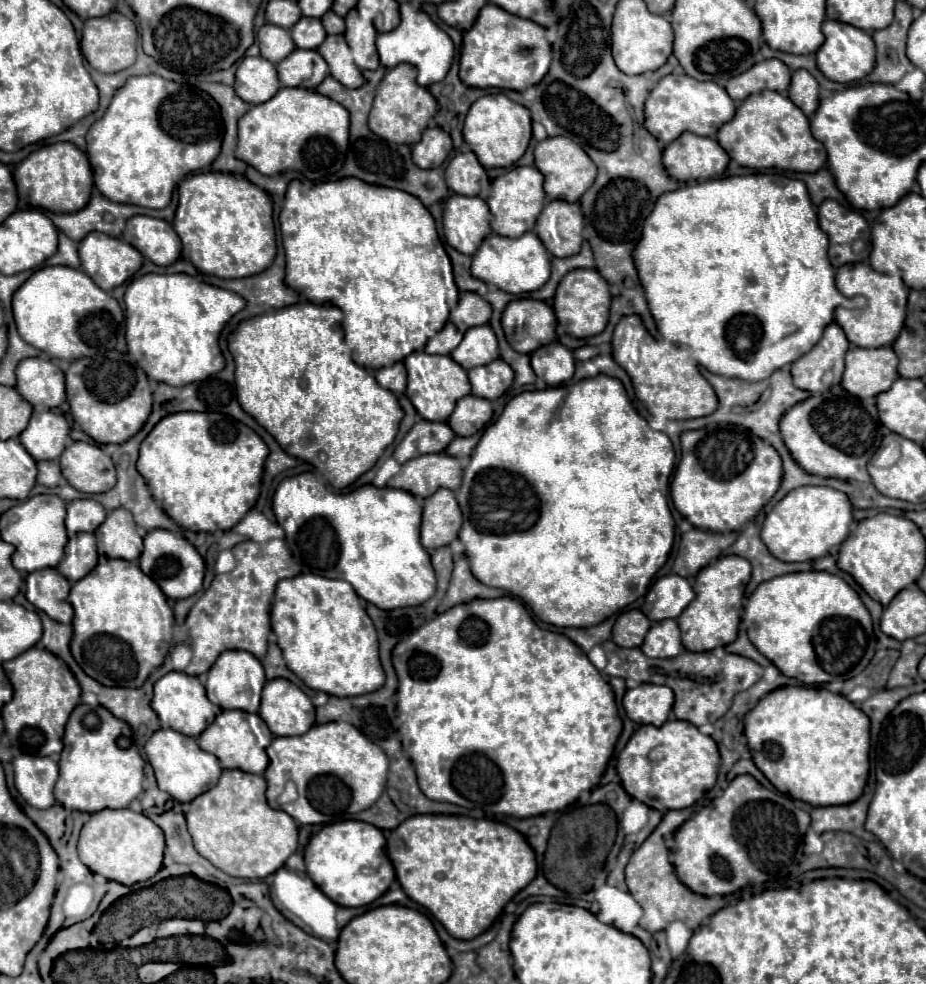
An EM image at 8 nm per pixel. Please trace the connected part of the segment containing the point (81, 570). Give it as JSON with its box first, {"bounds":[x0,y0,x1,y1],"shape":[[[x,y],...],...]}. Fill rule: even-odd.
{"bounds":[57,535,97,583],"shape":[[[77,535],[75,539],[69,539],[65,547],[65,559],[57,565],[57,571],[69,579],[69,583],[75,583],[83,579],[93,567],[97,565],[97,545],[95,535]]]}

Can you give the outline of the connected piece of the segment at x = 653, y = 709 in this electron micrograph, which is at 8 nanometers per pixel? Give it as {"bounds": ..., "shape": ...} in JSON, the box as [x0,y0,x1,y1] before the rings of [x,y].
{"bounds":[623,683,673,727],"shape":[[[643,683],[625,693],[623,707],[631,721],[659,727],[669,719],[673,707],[673,691],[667,685]]]}

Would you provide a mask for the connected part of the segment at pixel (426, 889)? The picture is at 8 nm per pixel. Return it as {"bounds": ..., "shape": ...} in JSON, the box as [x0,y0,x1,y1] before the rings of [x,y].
{"bounds":[387,815,537,939],"shape":[[[413,815],[387,833],[387,853],[403,891],[415,903],[429,909],[449,935],[457,939],[473,939],[487,931],[501,915],[503,907],[527,887],[537,873],[535,853],[519,831],[503,823],[465,815]]]}

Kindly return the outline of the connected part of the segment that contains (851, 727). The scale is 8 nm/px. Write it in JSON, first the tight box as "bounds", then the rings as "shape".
{"bounds":[745,687,869,807],"shape":[[[779,687],[771,693],[767,693],[747,715],[745,715],[745,737],[747,737],[747,745],[749,751],[753,755],[753,763],[763,771],[763,775],[785,795],[811,803],[814,807],[825,807],[833,805],[847,805],[853,803],[855,799],[859,799],[859,795],[863,793],[863,787],[869,779],[869,719],[867,715],[863,715],[863,711],[859,707],[855,707],[847,697],[839,695],[839,693],[831,693],[825,687]]]}

